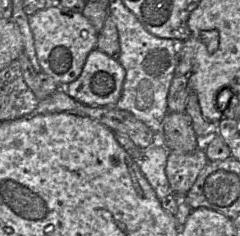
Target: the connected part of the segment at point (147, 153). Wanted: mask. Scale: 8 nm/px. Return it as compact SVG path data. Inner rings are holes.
M114 132L114 135L118 143L139 166L157 197L161 200L170 194L172 191L165 173L170 151L161 144L152 144L147 148L140 148L126 134Z

